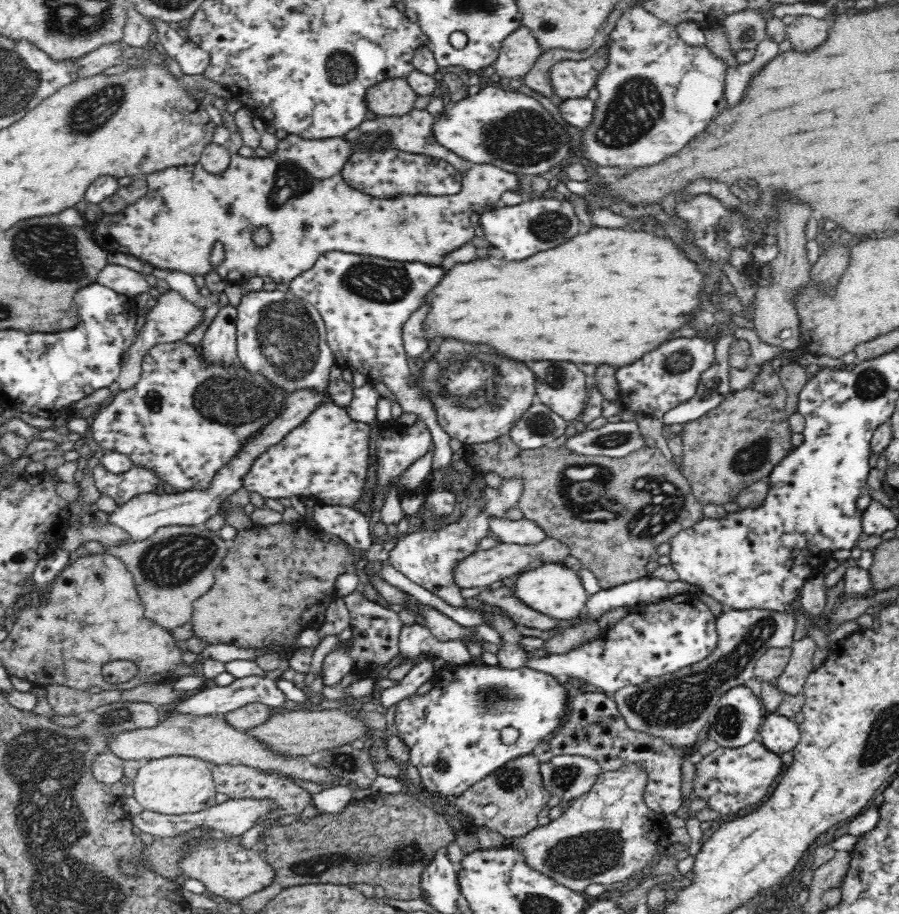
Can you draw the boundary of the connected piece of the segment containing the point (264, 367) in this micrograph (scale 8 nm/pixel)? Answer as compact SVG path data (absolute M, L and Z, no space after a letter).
M278 289L258 292L250 291L241 298L236 312L237 355L239 362L252 373L262 373L270 383L286 389L286 393L298 389L323 391L329 383L330 367L335 364L332 349L327 343L324 319L313 304L290 291Z

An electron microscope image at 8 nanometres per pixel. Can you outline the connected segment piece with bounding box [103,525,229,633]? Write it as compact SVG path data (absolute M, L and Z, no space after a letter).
M181 525L162 526L148 539L133 541L120 546L103 545L105 552L117 556L132 573L135 580L136 590L142 604L144 605L144 616L154 624L160 625L168 633L190 623L193 614L193 602L210 590L214 584L214 569L222 562L229 550L229 542L222 539L216 531L210 531L203 525L188 526Z

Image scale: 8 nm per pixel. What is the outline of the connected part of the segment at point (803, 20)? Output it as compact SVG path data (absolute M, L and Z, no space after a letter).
M802 15L788 26L787 34L791 48L796 52L812 52L822 46L828 38L830 18L818 19L810 15Z

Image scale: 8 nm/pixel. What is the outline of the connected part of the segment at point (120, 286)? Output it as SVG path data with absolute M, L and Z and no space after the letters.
M108 263L98 273L97 282L132 298L150 289L143 274L120 264Z

